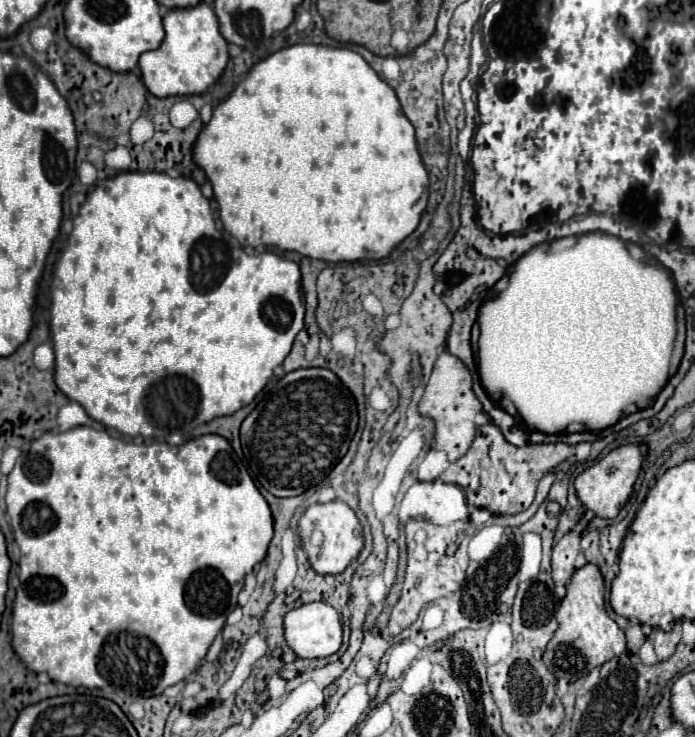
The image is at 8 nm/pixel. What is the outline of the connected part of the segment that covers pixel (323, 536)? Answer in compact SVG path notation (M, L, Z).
M338 499L308 507L298 523L298 529L302 537L302 547L308 553L308 561L312 569L320 575L342 573L352 561L358 559L360 551L364 549L364 533L356 513L344 501L338 501Z

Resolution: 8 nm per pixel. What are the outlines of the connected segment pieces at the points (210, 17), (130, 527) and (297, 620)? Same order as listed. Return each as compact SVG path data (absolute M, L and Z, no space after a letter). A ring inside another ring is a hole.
M200 3L188 9L170 9L164 15L166 37L156 51L146 51L140 57L142 81L154 97L172 95L202 95L208 91L226 69L230 59L228 43L220 33L220 23L210 5Z
M74 427L70 431L64 433L44 433L40 439L32 441L30 449L26 453L22 453L12 469L12 473L8 475L8 493L6 493L6 513L10 517L10 525L16 533L16 543L20 547L20 585L16 589L16 603L14 603L14 611L12 611L12 647L16 651L16 655L28 665L28 669L36 671L36 673L48 673L52 681L56 683L66 683L66 685L74 685L74 687L88 687L88 689L104 689L104 687L112 687L114 691L124 691L126 695L134 695L134 697L156 697L162 695L168 687L186 681L200 665L200 661L206 657L208 647L212 645L212 641L216 639L218 631L222 631L228 615L238 607L238 595L244 589L244 579L246 575L254 573L254 567L260 565L260 561L266 557L268 553L268 545L272 541L272 533L274 533L274 521L272 521L272 511L268 501L262 497L262 493L258 491L258 487L254 485L252 477L248 475L246 469L242 469L242 465L236 459L236 453L232 449L232 445L222 437L222 435L202 435L198 439L192 439L184 445L172 447L168 443L142 443L142 445L134 445L134 443L124 443L119 437L110 437L106 431L94 429L94 427Z
M308 603L284 617L284 637L298 657L328 657L342 647L342 615L328 603Z

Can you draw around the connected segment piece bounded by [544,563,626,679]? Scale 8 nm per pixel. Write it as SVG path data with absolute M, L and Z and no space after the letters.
M590 563L584 565L572 575L566 589L568 593L556 613L558 629L544 651L544 663L558 679L586 677L594 667L600 667L604 661L610 661L626 651L624 631L606 613L604 579L600 569Z

